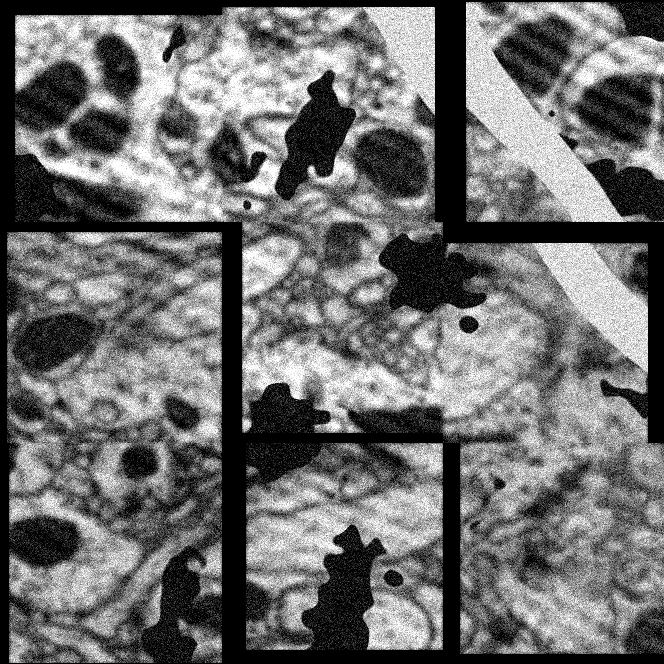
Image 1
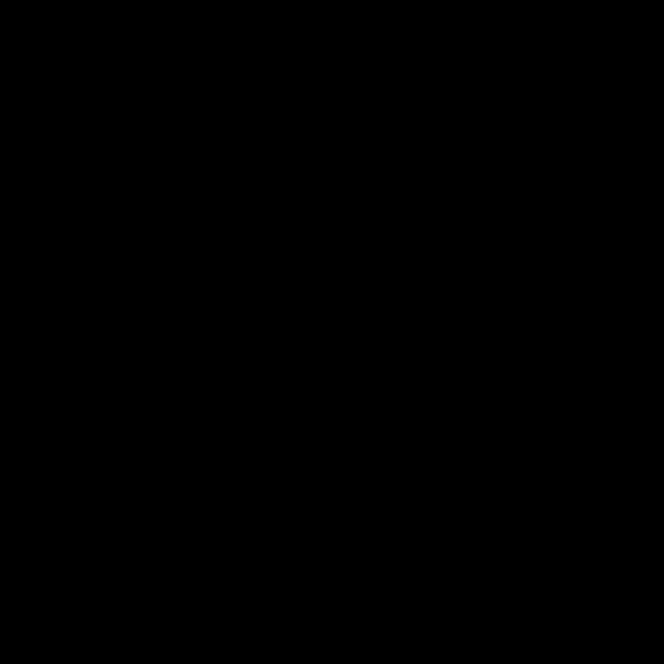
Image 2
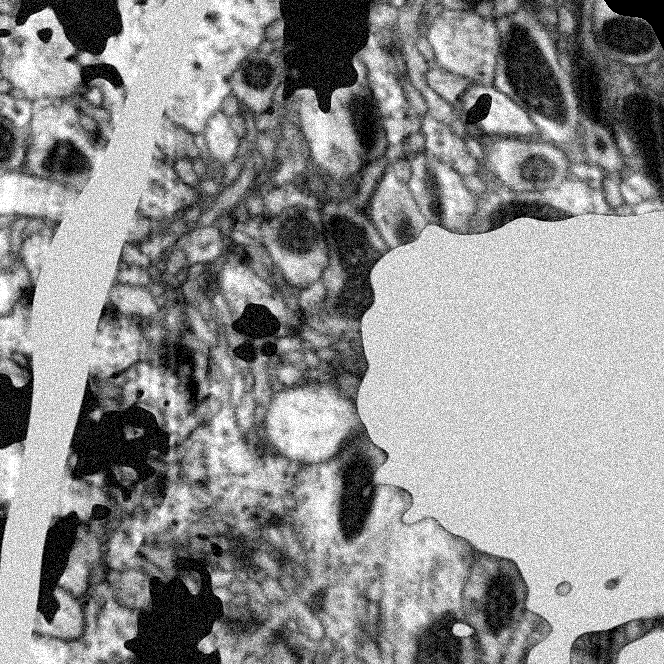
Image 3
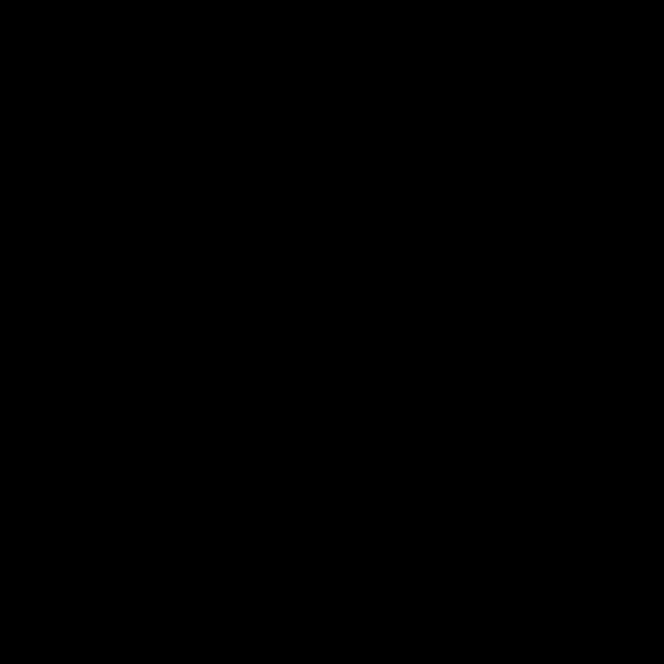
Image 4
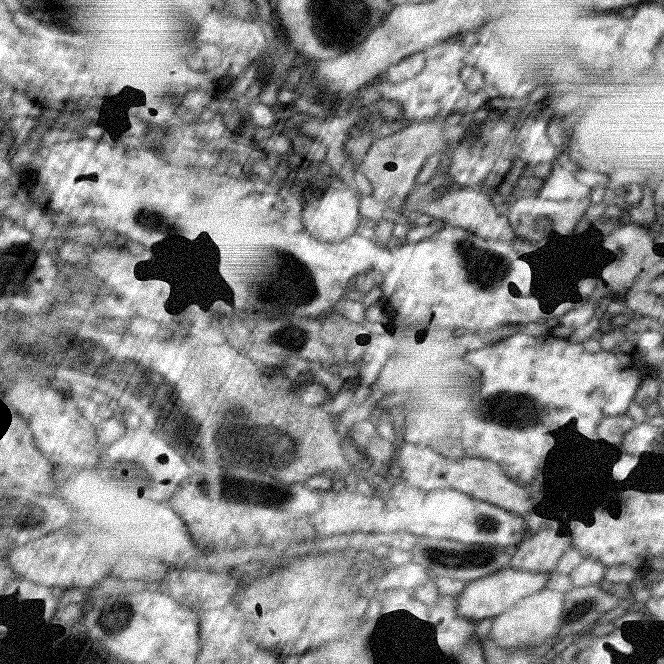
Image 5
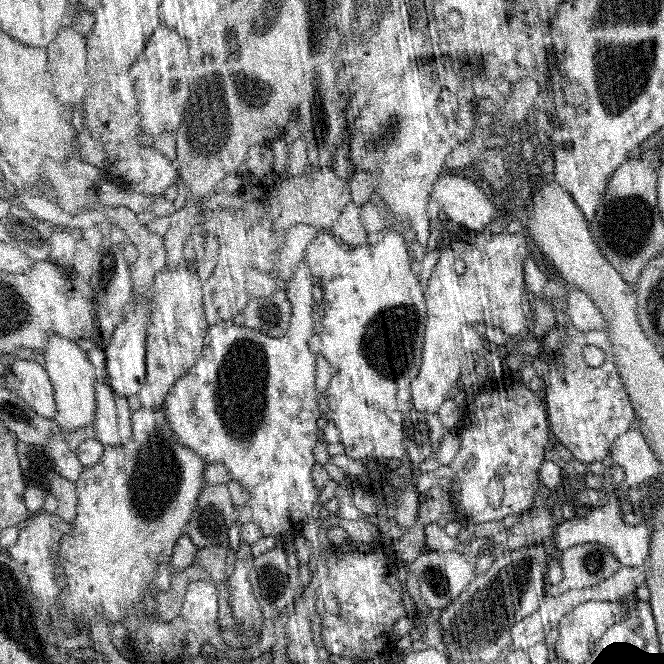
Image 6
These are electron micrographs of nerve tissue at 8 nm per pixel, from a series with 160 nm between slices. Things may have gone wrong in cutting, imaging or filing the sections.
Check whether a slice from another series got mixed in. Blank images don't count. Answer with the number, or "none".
none

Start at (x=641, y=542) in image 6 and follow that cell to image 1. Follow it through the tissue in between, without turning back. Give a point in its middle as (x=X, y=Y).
(x=131, y=464)

